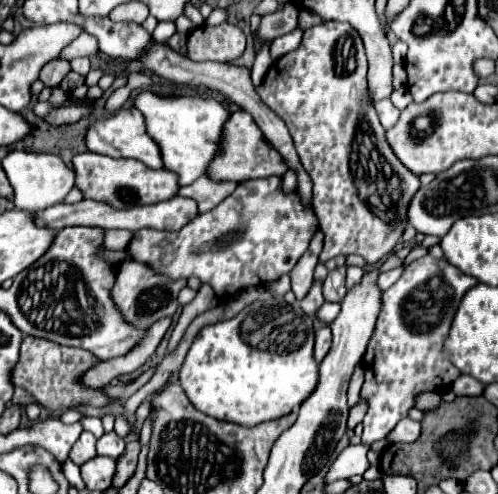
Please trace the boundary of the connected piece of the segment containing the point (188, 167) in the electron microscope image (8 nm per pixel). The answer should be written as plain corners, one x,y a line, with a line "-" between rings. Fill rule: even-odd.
145,90
137,96
135,108
143,112
147,132
151,134
151,138
157,140
161,148
165,168
181,176
179,178
181,186
193,184
197,178
207,174
207,166
213,162
215,154
221,148
223,126
227,124
229,118
229,114
219,102
215,102
213,98
193,98
193,96
163,98

